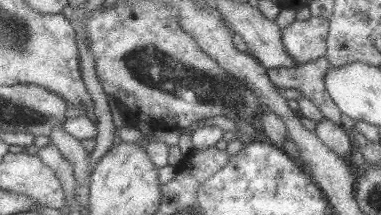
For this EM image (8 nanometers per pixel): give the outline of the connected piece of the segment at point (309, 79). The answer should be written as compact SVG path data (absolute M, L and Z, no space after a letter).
M324 55L314 61L296 64L295 67L265 68L268 79L278 89L294 89L301 92L316 107L324 118L340 123L341 111L331 100L324 87L324 74L330 67L328 58Z

